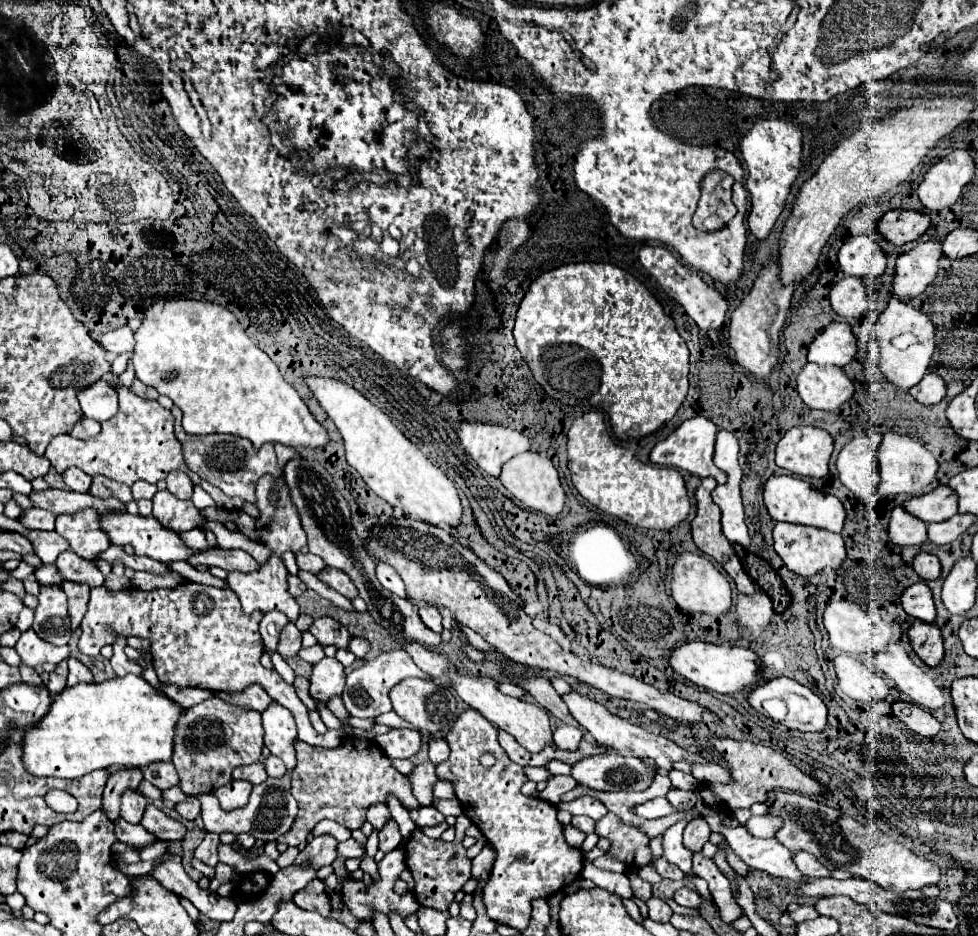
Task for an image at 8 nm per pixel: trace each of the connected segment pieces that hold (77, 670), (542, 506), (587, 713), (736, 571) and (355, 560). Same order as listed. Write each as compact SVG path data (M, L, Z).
M69 658L69 678L67 678L67 686L75 686L79 682L87 682L87 684L93 682L93 674L77 658Z
M523 452L523 454L507 460L503 464L499 480L511 492L511 496L529 510L551 516L551 514L559 514L565 506L565 492L561 488L559 474L557 474L553 462L547 456L541 456L537 452Z
M571 690L569 694L563 694L561 698L563 698L563 702L567 704L571 716L573 716L599 744L611 746L611 748L615 748L615 750L617 750L619 754L623 754L623 756L637 756L637 758L649 756L651 760L655 760L657 768L665 768L665 770L671 770L671 768L673 768L673 762L677 762L677 760L687 760L689 764L691 764L691 762L701 762L701 764L707 762L705 758L701 758L701 756L697 756L697 754L691 754L691 752L681 750L677 744L673 744L673 742L667 740L665 736L651 734L651 732L643 730L641 726L631 724L631 722L627 722L627 720L623 720L623 718L611 714L601 702L591 700L591 698L587 698L587 696L581 696L581 694L575 692L575 690Z
M703 478L703 480L701 480L701 486L695 490L697 516L695 516L693 522L691 522L693 542L697 544L697 548L699 548L703 554L711 556L713 560L717 560L717 562L725 568L725 572L735 580L735 586L737 586L739 592L743 592L743 594L753 594L755 588L753 588L751 578L745 574L745 570L743 570L743 566L741 566L741 562L739 562L735 550L731 548L731 544L725 540L725 536L723 536L723 532L721 532L721 512L719 512L717 504L711 500L711 492L713 492L715 486L717 486L717 482L715 482L713 478Z
M291 458L283 466L283 476L285 476L287 488L289 488L289 496L293 500L293 506L299 512L301 526L307 532L309 552L319 554L331 568L337 568L351 578L359 596L365 600L369 614L375 618L377 624L385 626L389 630L389 634L395 636L395 640L417 640L417 642L425 644L427 648L439 648L441 636L435 634L433 630L429 630L421 622L415 604L409 602L407 598L393 596L375 578L375 558L365 550L363 540L353 530L347 500L335 488L331 474L317 460Z

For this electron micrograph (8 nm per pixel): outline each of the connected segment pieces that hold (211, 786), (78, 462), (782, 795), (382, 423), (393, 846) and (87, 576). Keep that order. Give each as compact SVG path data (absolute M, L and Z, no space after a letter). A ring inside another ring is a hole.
M217 696L187 708L177 726L177 740L173 752L173 764L181 776L181 790L197 796L215 792L217 788L231 782L231 772L237 766L253 764L261 758L263 750L263 728L261 714L243 706L233 706Z
M117 374L109 380L109 386L117 392L119 410L107 422L101 422L101 432L95 438L79 440L69 434L57 436L45 450L47 460L57 472L65 472L71 466L81 468L89 476L107 476L115 482L135 484L137 480L145 480L157 484L171 470L185 470L185 458L181 450L181 442L173 434L173 416L169 410L159 406L159 402L145 400L133 394L129 388L119 384Z
M775 792L775 798L777 800L771 804L769 816L783 818L783 828L777 832L777 840L791 852L791 856L797 852L809 852L831 872L841 868L893 892L921 890L923 886L939 884L939 866L935 862L915 856L901 842L883 834L877 826L863 826L845 816L839 808L825 806L797 792Z
M303 376L303 382L309 386L311 394L337 426L343 438L349 466L361 474L365 484L379 498L389 502L393 508L403 508L407 516L425 520L439 528L453 528L461 520L461 500L453 482L441 468L433 466L413 442L403 436L403 432L385 412L381 412L361 392L341 380L325 376Z
M395 822L387 824L387 828L383 828L379 832L379 850L385 854L391 850L397 850L401 846L401 842L403 842L403 836L399 834L399 828Z
M71 550L63 552L59 558L57 558L57 568L59 568L59 574L65 578L65 580L73 580L73 582L83 582L83 584L89 584L91 588L93 586L103 586L103 574L97 570L95 562L89 562L77 554L73 554Z

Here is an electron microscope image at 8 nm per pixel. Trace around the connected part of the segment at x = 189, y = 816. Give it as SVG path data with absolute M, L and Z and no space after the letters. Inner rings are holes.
M189 798L187 802L181 802L177 804L177 812L183 820L197 820L201 816L201 804L197 798Z

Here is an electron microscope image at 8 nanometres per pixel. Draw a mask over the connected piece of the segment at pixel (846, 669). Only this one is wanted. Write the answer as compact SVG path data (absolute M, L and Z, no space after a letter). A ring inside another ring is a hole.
M839 654L833 658L833 666L835 666L839 688L849 698L861 702L875 702L887 698L889 686L885 678L873 672L871 668L867 668L863 662L847 654Z

